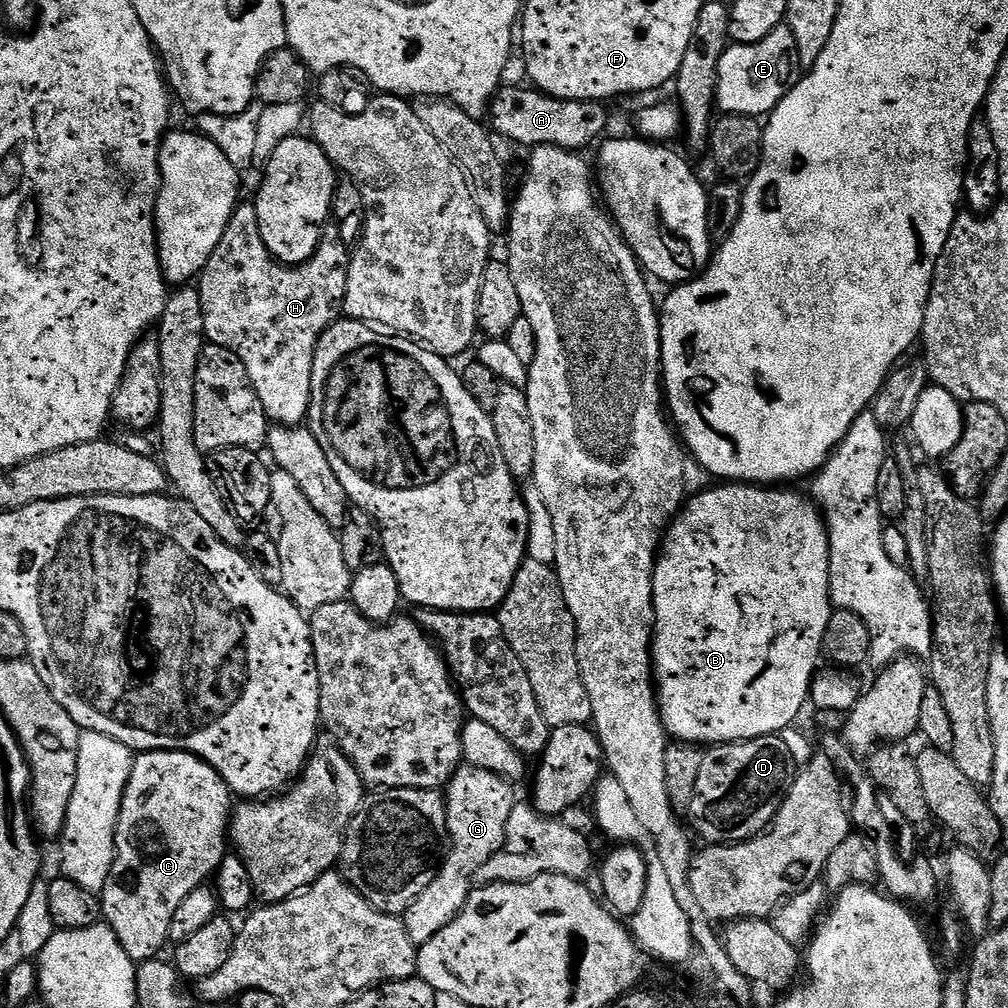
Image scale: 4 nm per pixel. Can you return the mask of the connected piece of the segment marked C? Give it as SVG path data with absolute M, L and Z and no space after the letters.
M141 752L133 759L130 782L126 786L126 794L122 798L120 817L116 827L116 857L112 863L104 891L99 893L103 923L114 930L118 942L122 942L122 950L126 950L126 954L132 961L154 960L161 955L160 951L163 950L164 944L169 943L168 931L170 930L170 918L174 918L174 910L178 910L178 905L186 899L186 894L190 894L205 882L211 881L220 871L220 863L224 861L230 848L230 817L233 811L233 793L229 792L228 784L205 760L191 756L188 752Z

